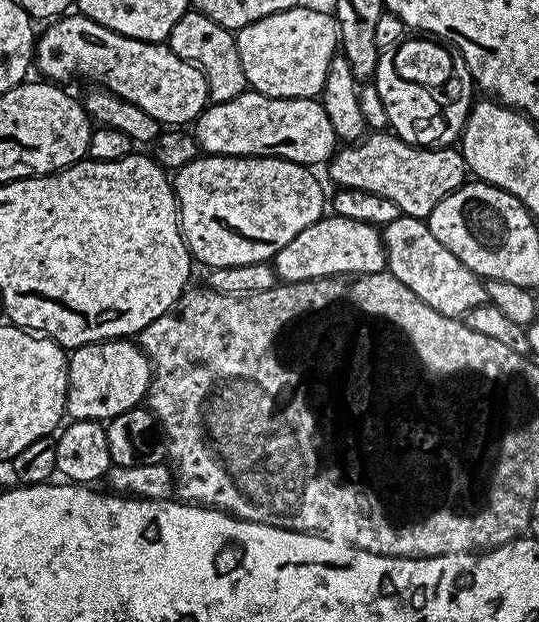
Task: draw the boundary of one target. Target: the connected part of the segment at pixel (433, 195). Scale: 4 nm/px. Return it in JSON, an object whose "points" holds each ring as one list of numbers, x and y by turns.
{"points":[[371,131,363,140,340,148,331,158,329,168,338,188,381,195,397,203,402,216,424,219,445,195,460,189,469,177,467,164,458,148,410,145,391,131]]}

